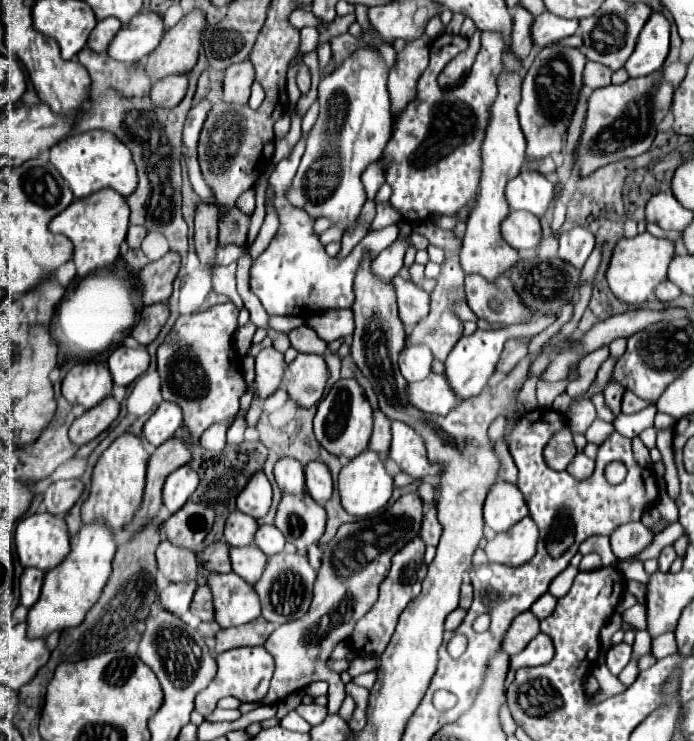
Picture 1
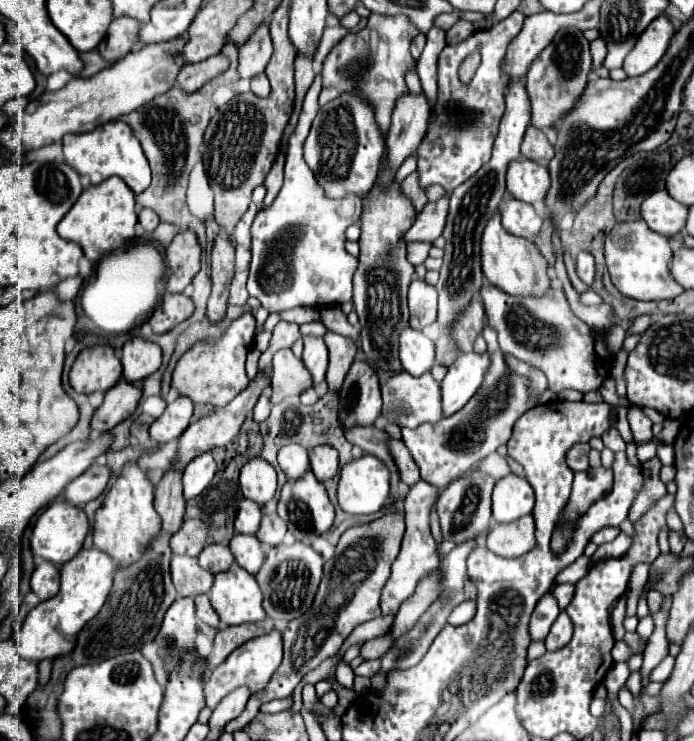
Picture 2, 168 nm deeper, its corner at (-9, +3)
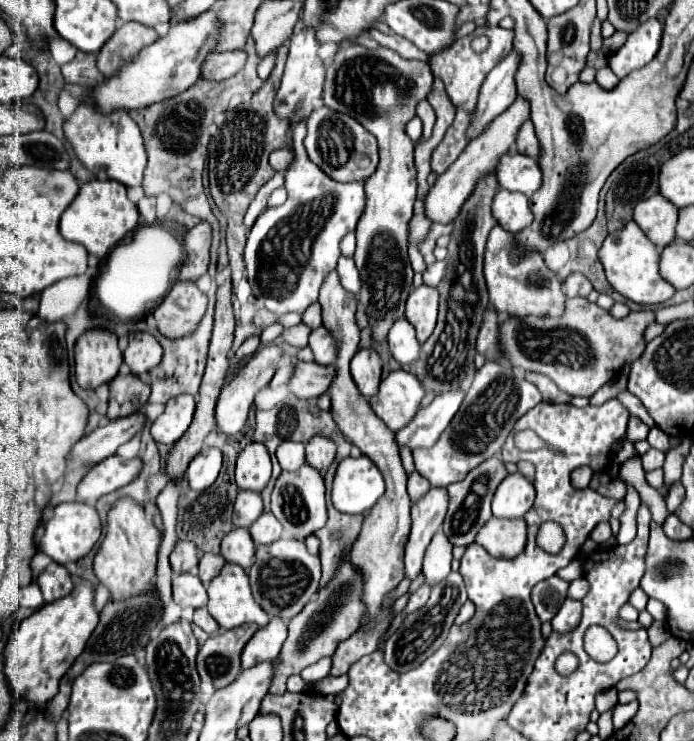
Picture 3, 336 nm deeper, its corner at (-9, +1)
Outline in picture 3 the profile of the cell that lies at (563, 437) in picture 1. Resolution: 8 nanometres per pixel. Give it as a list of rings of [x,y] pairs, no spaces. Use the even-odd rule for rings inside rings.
[[[579,467],[579,469],[575,469],[573,475],[571,475],[571,485],[573,485],[575,489],[585,489],[585,487],[589,487],[591,477],[593,477],[593,471],[591,471],[589,467]]]

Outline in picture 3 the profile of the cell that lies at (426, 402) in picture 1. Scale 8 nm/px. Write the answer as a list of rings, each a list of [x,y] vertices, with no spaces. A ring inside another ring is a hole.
[[[391,371],[379,385],[379,391],[369,399],[375,415],[395,433],[419,411],[423,387],[409,371]]]

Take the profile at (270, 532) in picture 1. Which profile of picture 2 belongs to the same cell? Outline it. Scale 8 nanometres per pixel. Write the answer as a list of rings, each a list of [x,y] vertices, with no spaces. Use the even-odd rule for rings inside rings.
[[[265,515],[261,521],[261,529],[255,535],[263,545],[275,547],[275,545],[283,543],[283,539],[287,535],[287,525],[277,515]]]

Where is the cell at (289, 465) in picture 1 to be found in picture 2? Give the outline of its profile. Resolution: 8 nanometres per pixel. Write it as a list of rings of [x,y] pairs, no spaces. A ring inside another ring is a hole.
[[[285,445],[279,451],[279,465],[287,479],[299,479],[309,471],[309,455],[301,445]]]

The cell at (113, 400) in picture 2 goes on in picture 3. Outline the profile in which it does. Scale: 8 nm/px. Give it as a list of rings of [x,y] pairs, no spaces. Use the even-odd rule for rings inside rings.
[[[133,373],[117,375],[109,383],[109,389],[111,389],[111,397],[109,397],[107,419],[119,419],[135,411],[141,411],[151,393],[151,387]]]

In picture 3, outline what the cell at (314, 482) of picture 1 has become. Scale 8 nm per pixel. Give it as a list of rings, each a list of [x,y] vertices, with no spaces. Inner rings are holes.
[[[315,435],[307,443],[307,463],[317,471],[325,473],[335,459],[335,443],[327,437]]]

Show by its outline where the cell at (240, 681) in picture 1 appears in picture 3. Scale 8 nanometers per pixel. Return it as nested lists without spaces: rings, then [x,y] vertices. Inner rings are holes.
[[[273,617],[267,627],[261,627],[245,645],[241,655],[243,669],[253,667],[259,661],[275,659],[281,651],[283,641],[287,639],[287,623],[283,619]]]

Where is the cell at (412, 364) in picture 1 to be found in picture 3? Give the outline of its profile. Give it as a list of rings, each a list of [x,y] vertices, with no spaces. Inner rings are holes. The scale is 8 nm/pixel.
[[[401,317],[393,323],[393,327],[389,329],[389,335],[387,335],[387,345],[389,345],[389,351],[391,355],[403,363],[403,365],[409,365],[413,359],[417,359],[419,355],[419,349],[421,345],[417,343],[417,337],[415,337],[415,331],[411,327],[411,323]]]

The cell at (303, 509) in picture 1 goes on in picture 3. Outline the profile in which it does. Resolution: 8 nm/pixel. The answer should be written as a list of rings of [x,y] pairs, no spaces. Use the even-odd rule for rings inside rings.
[[[307,463],[297,471],[281,471],[271,493],[271,513],[281,521],[283,529],[297,539],[305,539],[307,535],[313,535],[317,529],[321,529],[327,523],[325,485],[321,473]]]

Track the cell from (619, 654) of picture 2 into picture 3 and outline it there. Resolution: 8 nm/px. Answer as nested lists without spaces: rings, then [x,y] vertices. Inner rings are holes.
[[[591,627],[585,633],[585,651],[595,661],[609,661],[617,653],[617,643],[611,639],[611,635],[603,627]]]

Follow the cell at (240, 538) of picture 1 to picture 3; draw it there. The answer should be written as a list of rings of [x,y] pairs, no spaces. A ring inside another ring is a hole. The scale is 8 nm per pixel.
[[[239,491],[235,501],[235,511],[233,511],[233,525],[249,527],[261,513],[263,513],[261,495],[255,491]]]

